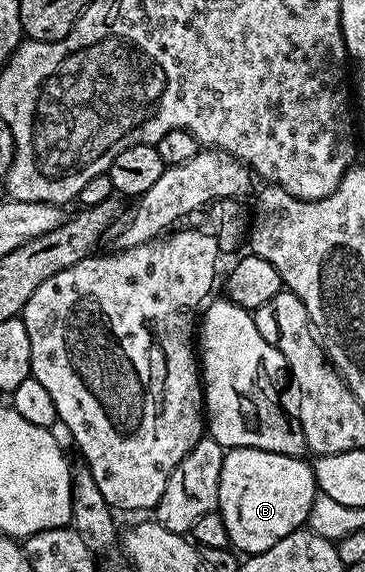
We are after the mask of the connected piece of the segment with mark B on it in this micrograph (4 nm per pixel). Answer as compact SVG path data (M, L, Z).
M233 447L223 456L219 482L220 517L229 529L230 546L244 556L256 555L281 541L289 533L300 530L307 523L311 506L317 494L315 468L306 458L281 453L269 453L252 447Z

